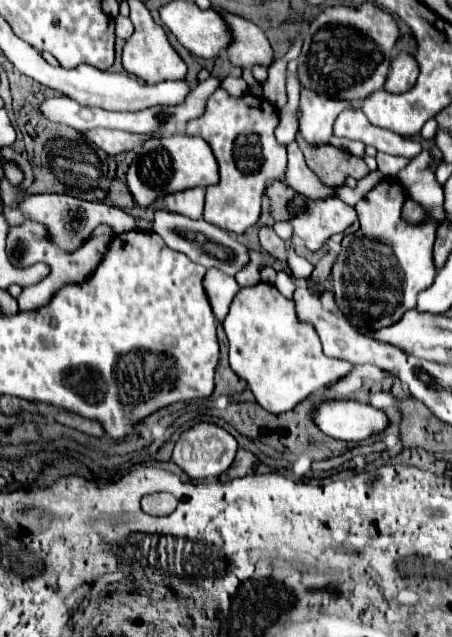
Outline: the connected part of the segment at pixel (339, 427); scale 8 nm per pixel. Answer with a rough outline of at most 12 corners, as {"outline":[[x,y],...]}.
{"outline":[[324,401],[322,433],[354,443],[390,425],[384,411],[358,401]]}

